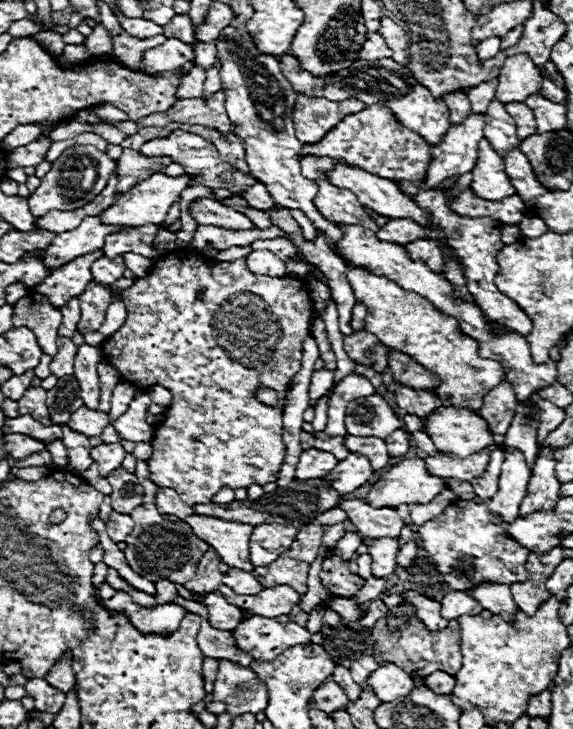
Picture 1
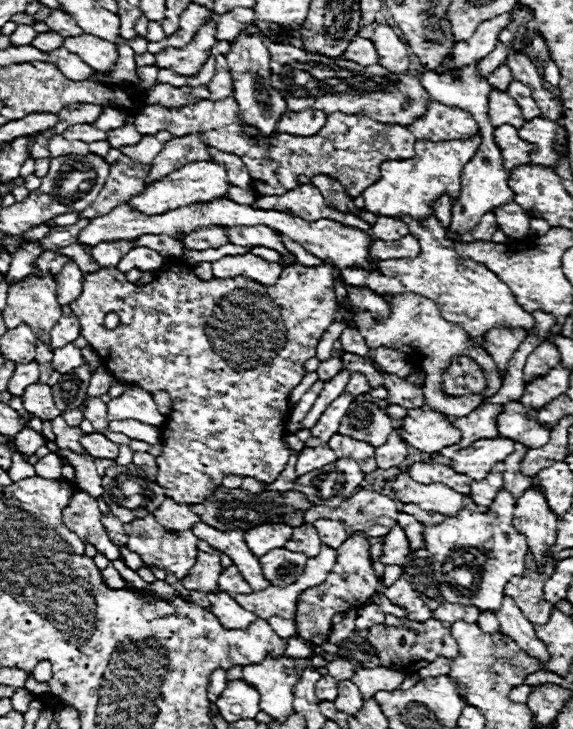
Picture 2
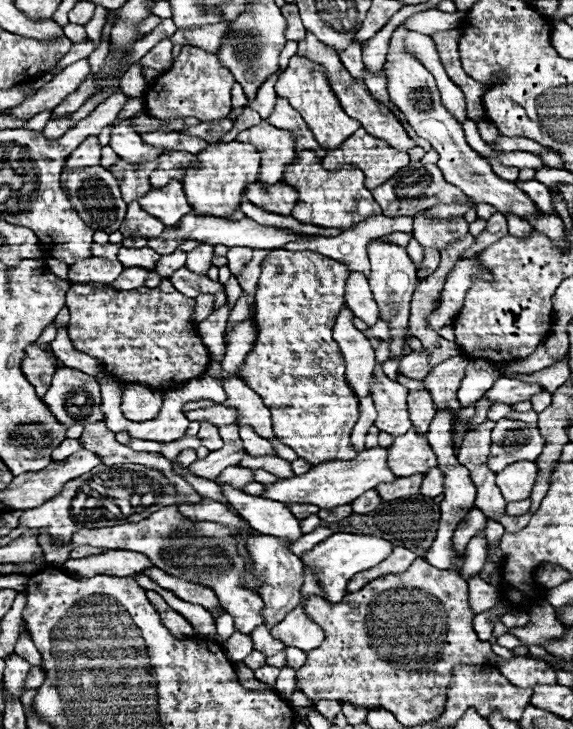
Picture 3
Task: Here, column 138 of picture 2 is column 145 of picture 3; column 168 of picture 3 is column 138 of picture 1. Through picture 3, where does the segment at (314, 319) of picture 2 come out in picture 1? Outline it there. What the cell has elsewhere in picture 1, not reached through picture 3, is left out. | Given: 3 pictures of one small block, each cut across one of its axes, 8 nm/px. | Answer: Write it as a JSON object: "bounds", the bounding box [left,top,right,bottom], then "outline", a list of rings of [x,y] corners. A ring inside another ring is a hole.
{"bounds":[104,250,312,506],"outline":[[[174,250],[174,252],[168,252],[168,256],[164,256],[162,260],[156,260],[152,270],[148,272],[148,276],[136,280],[136,284],[132,284],[128,290],[124,290],[120,300],[126,304],[128,318],[126,318],[124,326],[104,342],[106,362],[112,364],[124,380],[132,382],[138,388],[148,388],[148,386],[160,384],[172,392],[172,404],[164,410],[164,418],[162,418],[162,422],[156,424],[158,430],[154,430],[154,440],[150,442],[154,448],[152,456],[148,458],[150,480],[158,486],[174,488],[182,496],[182,500],[190,506],[210,502],[210,496],[214,496],[222,486],[236,490],[236,488],[248,488],[252,484],[264,486],[264,484],[276,482],[282,460],[284,460],[284,452],[286,452],[286,446],[282,440],[282,408],[284,408],[282,400],[286,396],[286,388],[290,384],[290,378],[300,370],[302,340],[308,336],[310,320],[312,320],[312,300],[308,296],[308,284],[298,280],[298,278],[292,278],[292,276],[284,276],[284,278],[256,276],[248,270],[244,258],[238,258],[232,262],[208,262],[198,252]],[[258,384],[270,386],[272,390],[278,392],[278,404],[276,406],[266,406],[252,396],[252,392]]]}

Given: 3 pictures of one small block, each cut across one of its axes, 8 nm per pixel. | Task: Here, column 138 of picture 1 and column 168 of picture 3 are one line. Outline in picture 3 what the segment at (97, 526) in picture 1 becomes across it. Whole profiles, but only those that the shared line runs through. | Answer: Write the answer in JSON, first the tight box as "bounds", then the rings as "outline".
{"bounds":[143,568,220,612],"outline":[[[159,568],[146,569],[143,573],[162,586],[162,588],[174,592],[180,600],[204,606],[210,612],[218,612],[220,604],[218,604],[216,594],[212,592],[212,588],[200,586],[200,584],[192,584],[192,582],[186,582],[186,580],[176,580],[174,576],[166,576],[166,572]]]}

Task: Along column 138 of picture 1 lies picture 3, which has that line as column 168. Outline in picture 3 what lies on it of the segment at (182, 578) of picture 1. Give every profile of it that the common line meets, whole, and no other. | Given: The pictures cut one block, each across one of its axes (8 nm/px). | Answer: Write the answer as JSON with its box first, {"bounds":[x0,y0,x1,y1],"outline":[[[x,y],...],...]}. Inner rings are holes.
{"bounds":[72,506,264,634],"outline":[[[164,506],[152,516],[140,520],[138,524],[120,524],[110,528],[96,528],[76,532],[72,536],[74,546],[96,546],[106,550],[134,550],[144,552],[154,568],[164,570],[170,576],[184,578],[194,584],[208,586],[216,590],[216,596],[220,598],[222,608],[234,616],[234,628],[242,634],[250,634],[252,628],[260,626],[264,620],[260,616],[260,610],[264,608],[264,602],[260,594],[244,586],[244,558],[238,554],[236,544],[236,528],[220,526],[214,522],[192,522],[186,516],[180,514],[176,506]],[[210,566],[210,568],[206,568]],[[206,568],[206,576],[204,576]]]}

